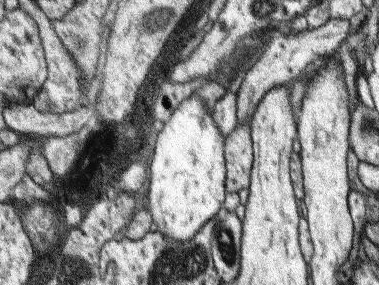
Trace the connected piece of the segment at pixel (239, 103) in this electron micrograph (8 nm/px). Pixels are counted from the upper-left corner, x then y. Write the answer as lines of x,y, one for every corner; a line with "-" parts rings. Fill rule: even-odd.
332,18
316,29
306,29
298,34
272,34
254,65
248,67
234,85
237,123
249,123
251,115
266,92
304,75
313,62
318,62
318,57
333,55
349,35
349,20

